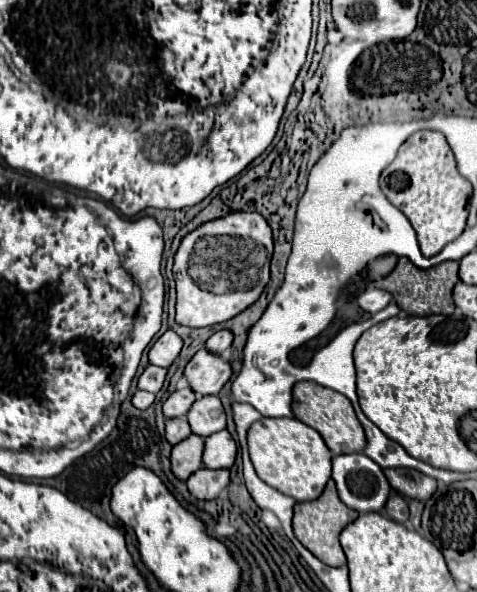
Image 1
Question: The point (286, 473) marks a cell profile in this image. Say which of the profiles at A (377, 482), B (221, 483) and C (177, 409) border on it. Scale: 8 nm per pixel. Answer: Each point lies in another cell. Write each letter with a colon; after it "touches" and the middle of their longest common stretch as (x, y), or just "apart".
A: touches (331, 466)
B: apart
C: apart

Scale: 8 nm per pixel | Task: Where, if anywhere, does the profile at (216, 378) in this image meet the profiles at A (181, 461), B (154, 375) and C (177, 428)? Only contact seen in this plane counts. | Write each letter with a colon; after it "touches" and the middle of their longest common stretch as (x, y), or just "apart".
A: apart
B: apart
C: apart

